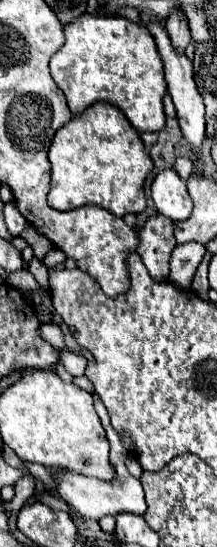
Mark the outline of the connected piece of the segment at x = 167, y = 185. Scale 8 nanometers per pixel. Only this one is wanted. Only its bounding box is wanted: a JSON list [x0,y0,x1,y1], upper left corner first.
[152,169,192,221]

